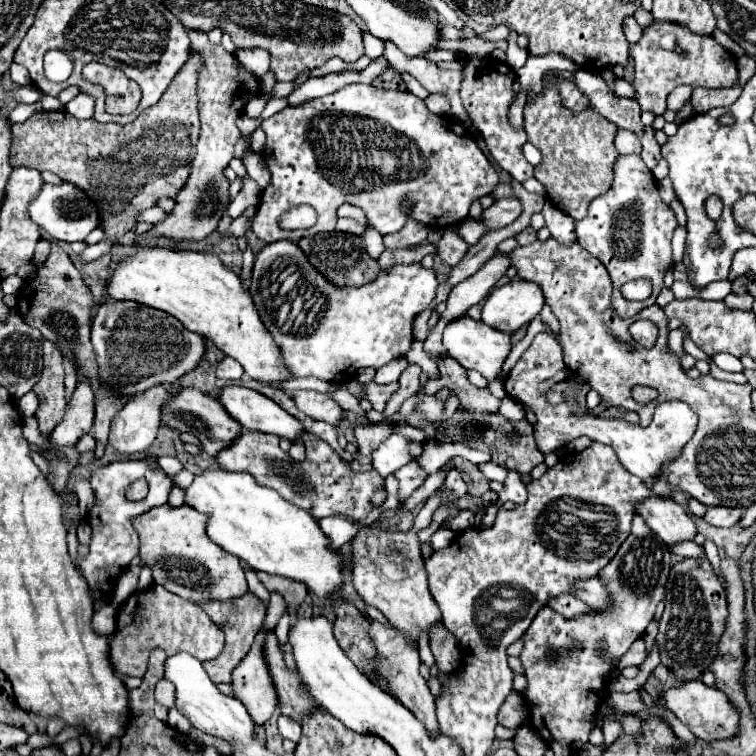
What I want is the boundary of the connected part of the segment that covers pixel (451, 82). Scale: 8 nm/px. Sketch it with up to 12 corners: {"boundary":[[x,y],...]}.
{"boundary":[[391,40],[383,56],[395,72],[415,76],[431,94],[461,102],[457,70],[409,58]]}

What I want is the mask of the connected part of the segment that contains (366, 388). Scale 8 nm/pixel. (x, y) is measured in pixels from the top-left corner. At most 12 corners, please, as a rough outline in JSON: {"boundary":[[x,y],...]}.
{"boundary":[[367,382],[363,396],[381,412],[387,398],[399,388],[397,382]]}

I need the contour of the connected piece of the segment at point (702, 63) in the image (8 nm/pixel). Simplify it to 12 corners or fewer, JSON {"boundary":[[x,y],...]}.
{"boundary":[[653,20],[631,44],[643,110],[679,84],[727,88],[737,62],[715,38]]}

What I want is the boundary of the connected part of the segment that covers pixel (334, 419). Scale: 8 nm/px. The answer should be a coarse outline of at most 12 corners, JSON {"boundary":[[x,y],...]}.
{"boundary":[[297,390],[293,402],[313,420],[337,424],[343,410],[327,394]]}

